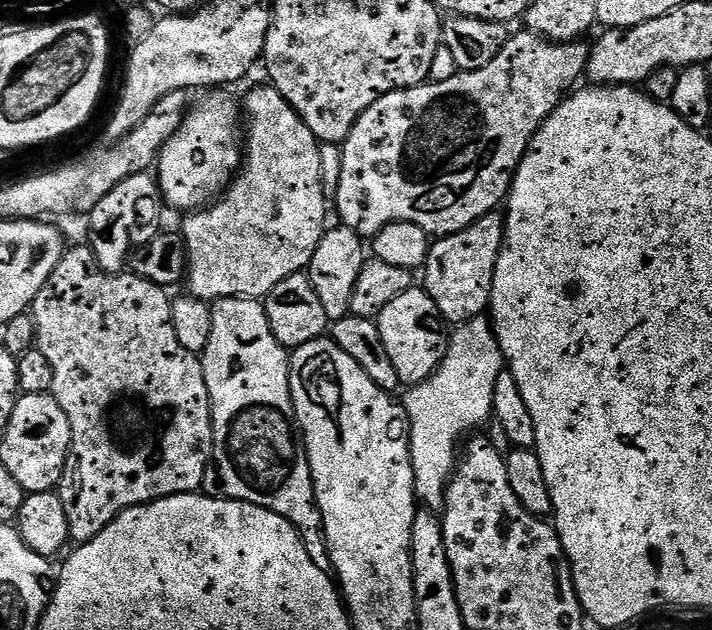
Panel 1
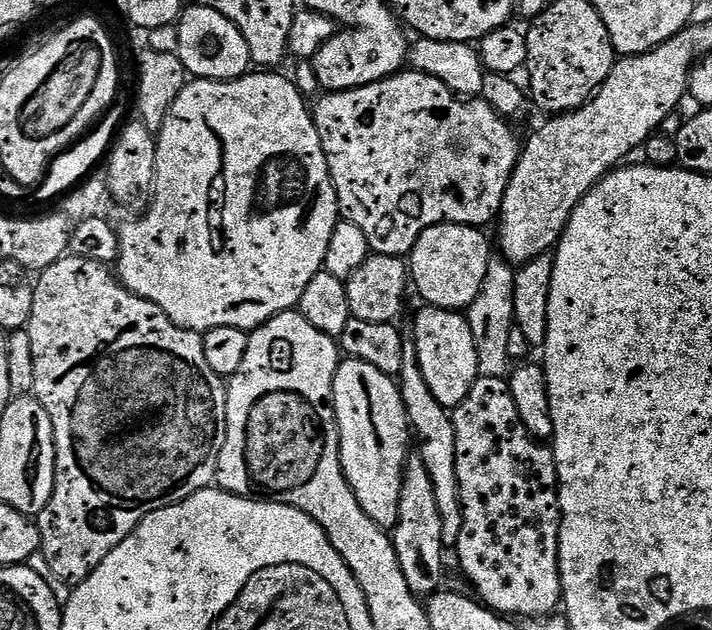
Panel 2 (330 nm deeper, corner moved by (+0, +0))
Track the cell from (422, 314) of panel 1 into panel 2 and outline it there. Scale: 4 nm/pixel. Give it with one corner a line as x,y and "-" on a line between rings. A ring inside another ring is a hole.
431,306
421,309
412,324
412,336
410,334
411,343
416,346
416,361
422,370
422,378
426,378
426,386
430,386
430,394
438,398
442,407
455,410
466,394
470,394
470,386
474,386
479,376
478,350
467,315

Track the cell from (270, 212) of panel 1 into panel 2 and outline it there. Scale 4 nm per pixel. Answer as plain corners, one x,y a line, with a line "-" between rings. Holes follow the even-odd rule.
252,70
236,80
198,80
185,83
183,90
174,98
170,114
156,136
156,187
152,203
148,205
141,220
119,225
120,256
118,279
131,292
154,302
177,328
189,328
192,332
205,333
218,326
234,326
251,333
270,318
283,312
291,312
299,305
302,290
310,286
310,278
322,271
334,226
342,217
334,182
318,138
316,124
312,120
309,105
304,105
304,96
276,70

